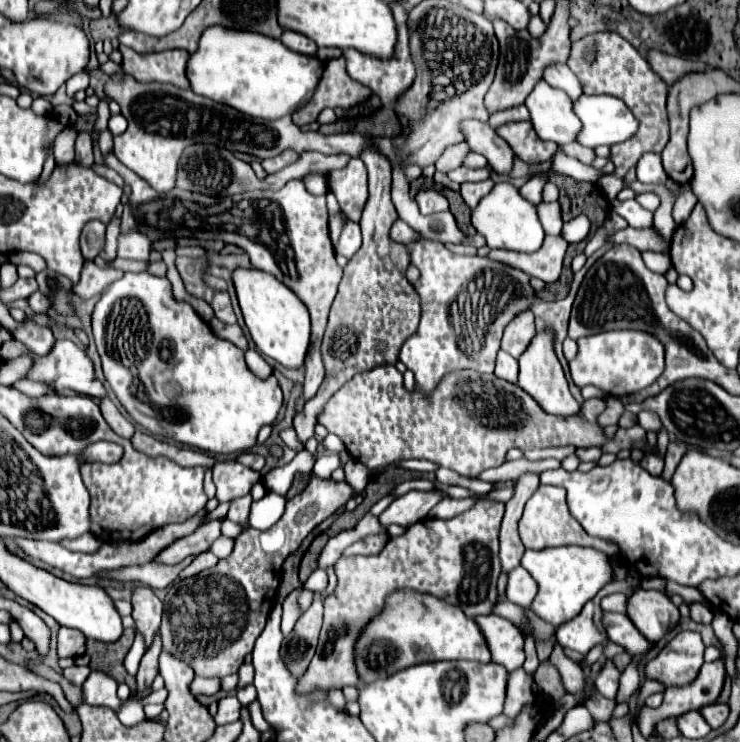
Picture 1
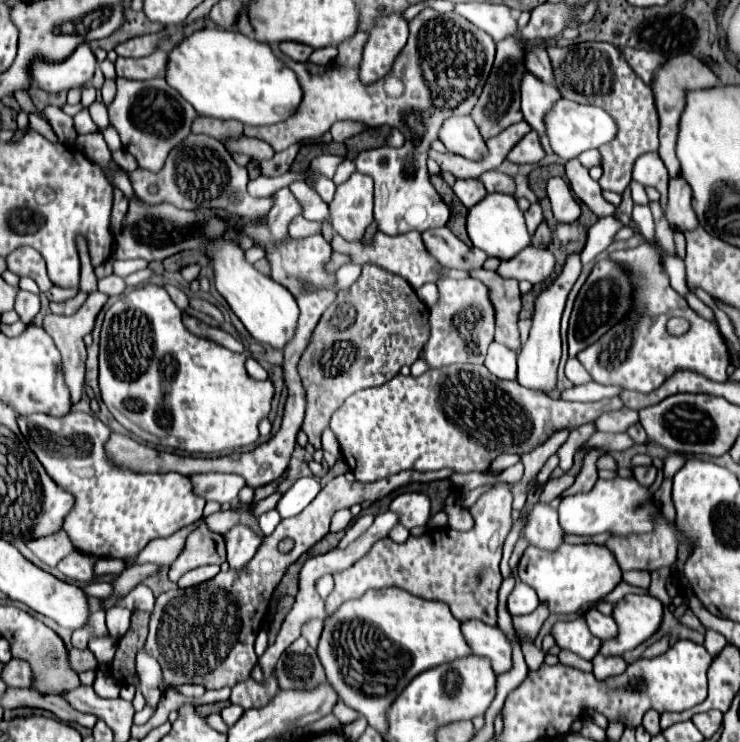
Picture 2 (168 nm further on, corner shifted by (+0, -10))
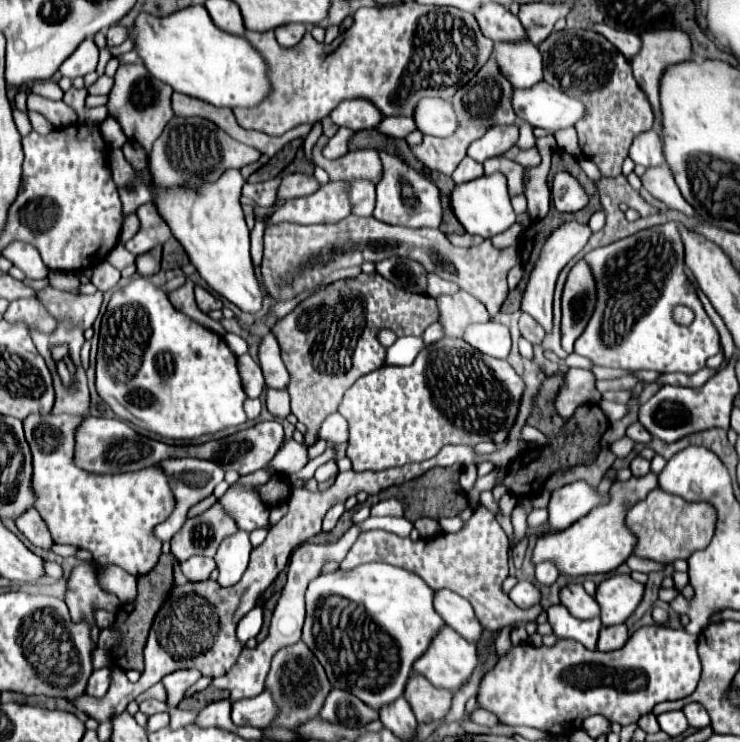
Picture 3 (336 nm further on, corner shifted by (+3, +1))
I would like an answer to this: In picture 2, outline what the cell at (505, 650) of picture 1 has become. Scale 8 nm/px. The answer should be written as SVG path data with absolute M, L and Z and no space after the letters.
M467 620L461 624L463 636L471 646L473 654L489 658L497 674L505 674L513 668L511 642L499 626L489 626L479 620Z

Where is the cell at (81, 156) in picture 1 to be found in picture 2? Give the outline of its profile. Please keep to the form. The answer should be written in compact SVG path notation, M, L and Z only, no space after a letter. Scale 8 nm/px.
M87 110L79 112L73 120L75 120L75 130L77 130L77 134L89 134L89 132L95 132L95 130L97 130Z

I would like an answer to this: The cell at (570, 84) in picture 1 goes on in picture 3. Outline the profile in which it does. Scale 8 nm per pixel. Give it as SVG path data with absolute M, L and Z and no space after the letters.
M486 1L474 13L482 33L492 41L520 41L526 37L522 23L506 7Z

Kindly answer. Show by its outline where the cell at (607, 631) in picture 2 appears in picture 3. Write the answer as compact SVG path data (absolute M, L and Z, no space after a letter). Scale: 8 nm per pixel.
M572 583L560 589L560 603L578 619L594 619L600 615L600 607L580 583Z

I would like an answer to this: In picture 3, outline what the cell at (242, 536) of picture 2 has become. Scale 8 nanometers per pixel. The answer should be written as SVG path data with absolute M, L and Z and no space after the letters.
M238 531L230 535L222 545L218 547L218 553L214 555L216 569L218 569L218 583L222 587L236 585L242 577L242 573L248 567L248 555L252 551L250 539L246 531Z

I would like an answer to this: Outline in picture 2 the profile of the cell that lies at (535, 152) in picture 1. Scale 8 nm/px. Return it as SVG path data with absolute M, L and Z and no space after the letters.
M535 130L523 136L507 154L507 160L513 164L531 164L531 162L541 162L543 158L545 158L545 150L541 148L541 142Z

